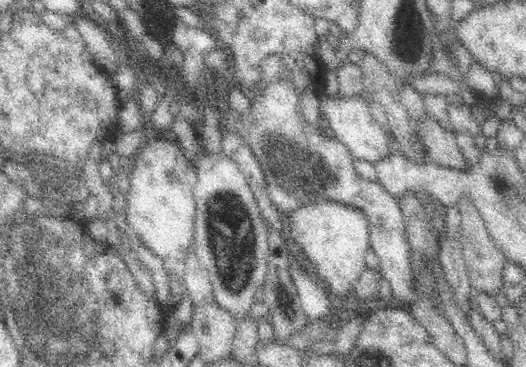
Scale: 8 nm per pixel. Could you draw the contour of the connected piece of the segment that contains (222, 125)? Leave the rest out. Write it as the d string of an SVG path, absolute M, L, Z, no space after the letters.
M291 79L265 85L262 90L249 96L248 113L238 113L229 100L218 99L214 106L222 139L234 132L238 138L242 138L242 144L250 146L250 152L264 172L269 202L280 215L291 214L322 200L360 210L368 222L369 245L379 261L378 270L388 281L396 302L407 305L414 301L416 290L404 220L396 198L377 181L358 175L346 146L327 133L321 120L312 125L304 118L294 87Z

